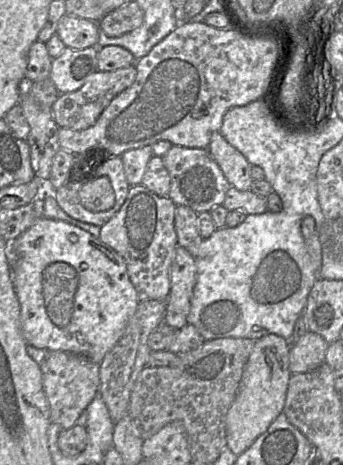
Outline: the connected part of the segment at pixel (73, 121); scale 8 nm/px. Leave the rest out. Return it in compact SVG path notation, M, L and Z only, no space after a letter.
M134 65L113 72L94 72L79 90L59 95L51 107L56 124L59 128L73 131L86 130L92 127L113 98L134 83L136 74Z

